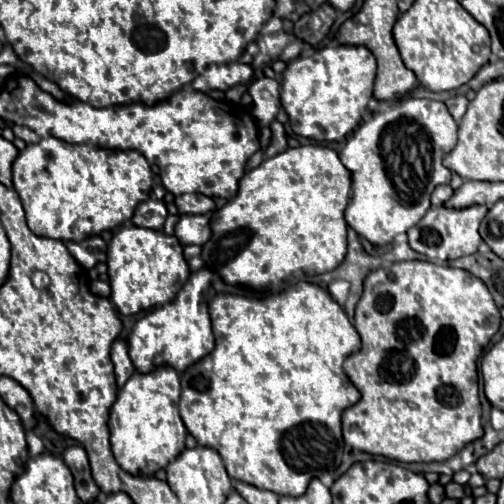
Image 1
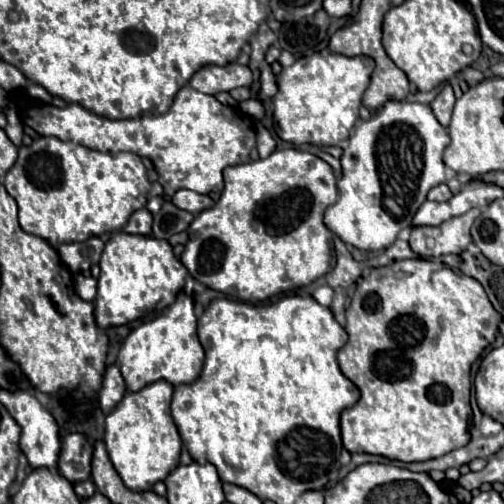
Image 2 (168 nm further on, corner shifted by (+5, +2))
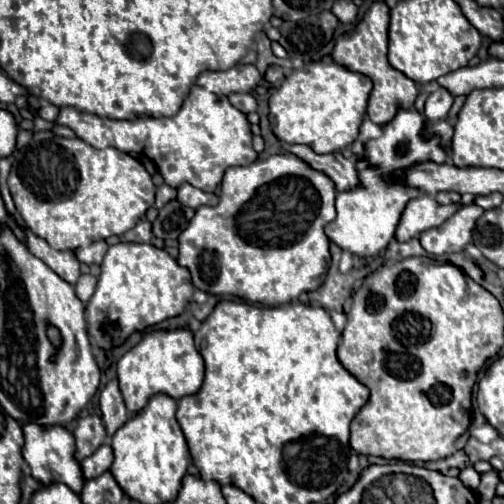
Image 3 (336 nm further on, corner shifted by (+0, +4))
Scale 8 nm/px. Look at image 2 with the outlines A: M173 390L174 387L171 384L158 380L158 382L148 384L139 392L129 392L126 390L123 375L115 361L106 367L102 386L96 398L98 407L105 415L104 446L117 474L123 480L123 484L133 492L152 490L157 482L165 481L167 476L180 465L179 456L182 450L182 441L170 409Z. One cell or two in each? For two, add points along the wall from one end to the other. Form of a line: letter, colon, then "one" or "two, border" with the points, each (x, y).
A: two, border (128, 391), (117, 404), (105, 417)

